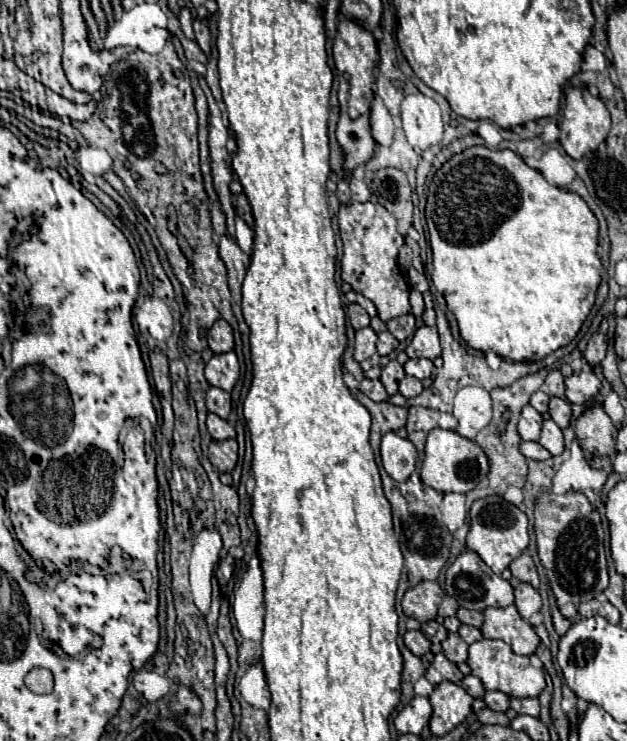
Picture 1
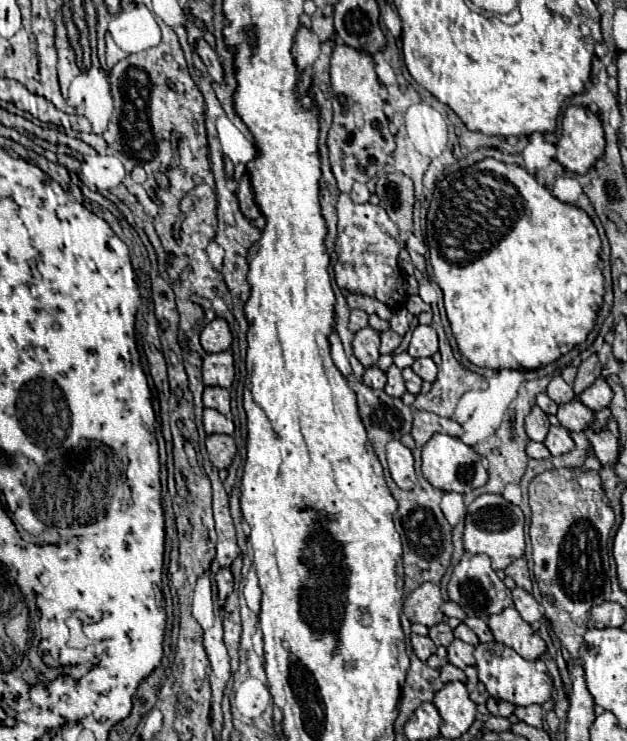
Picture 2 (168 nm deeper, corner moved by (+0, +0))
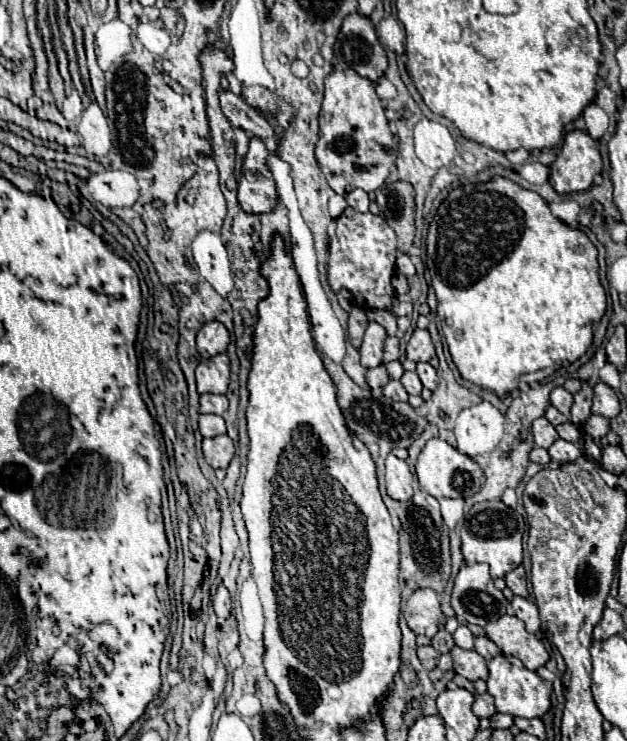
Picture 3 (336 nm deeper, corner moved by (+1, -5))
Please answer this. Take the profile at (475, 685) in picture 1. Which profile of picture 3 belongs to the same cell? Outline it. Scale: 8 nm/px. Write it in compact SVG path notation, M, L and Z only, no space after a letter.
M488 692L486 694L476 694L476 700L474 700L472 710L474 710L474 714L478 718L490 718L496 712L496 706L494 706L492 696Z

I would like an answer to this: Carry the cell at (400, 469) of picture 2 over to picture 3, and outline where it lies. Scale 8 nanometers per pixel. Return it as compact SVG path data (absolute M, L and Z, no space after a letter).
M394 454L386 456L386 490L394 500L410 500L414 488L408 480L408 464L406 460L396 458Z

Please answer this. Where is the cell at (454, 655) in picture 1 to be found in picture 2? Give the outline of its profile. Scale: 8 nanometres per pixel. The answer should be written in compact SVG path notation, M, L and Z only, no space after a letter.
M455 639L449 647L447 647L447 661L459 669L465 667L475 667L475 657L473 657L475 645L469 645L465 641Z

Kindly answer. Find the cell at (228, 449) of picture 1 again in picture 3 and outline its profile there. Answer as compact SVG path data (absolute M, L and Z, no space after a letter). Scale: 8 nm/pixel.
M226 434L214 436L214 438L206 438L202 442L202 450L204 450L206 462L212 468L228 468L230 460L234 458L234 444Z

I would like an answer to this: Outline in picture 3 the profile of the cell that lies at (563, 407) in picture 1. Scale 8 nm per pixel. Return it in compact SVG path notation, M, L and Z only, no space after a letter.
M590 414L590 418L586 420L586 426L582 426L580 432L586 434L586 438L594 438L594 442L598 442L602 436L606 436L610 432L610 424L606 418L602 418L598 414Z

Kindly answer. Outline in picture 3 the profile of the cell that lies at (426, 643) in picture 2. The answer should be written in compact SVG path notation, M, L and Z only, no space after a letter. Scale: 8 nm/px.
M418 646L418 658L426 670L432 670L438 664L438 652L432 646Z

